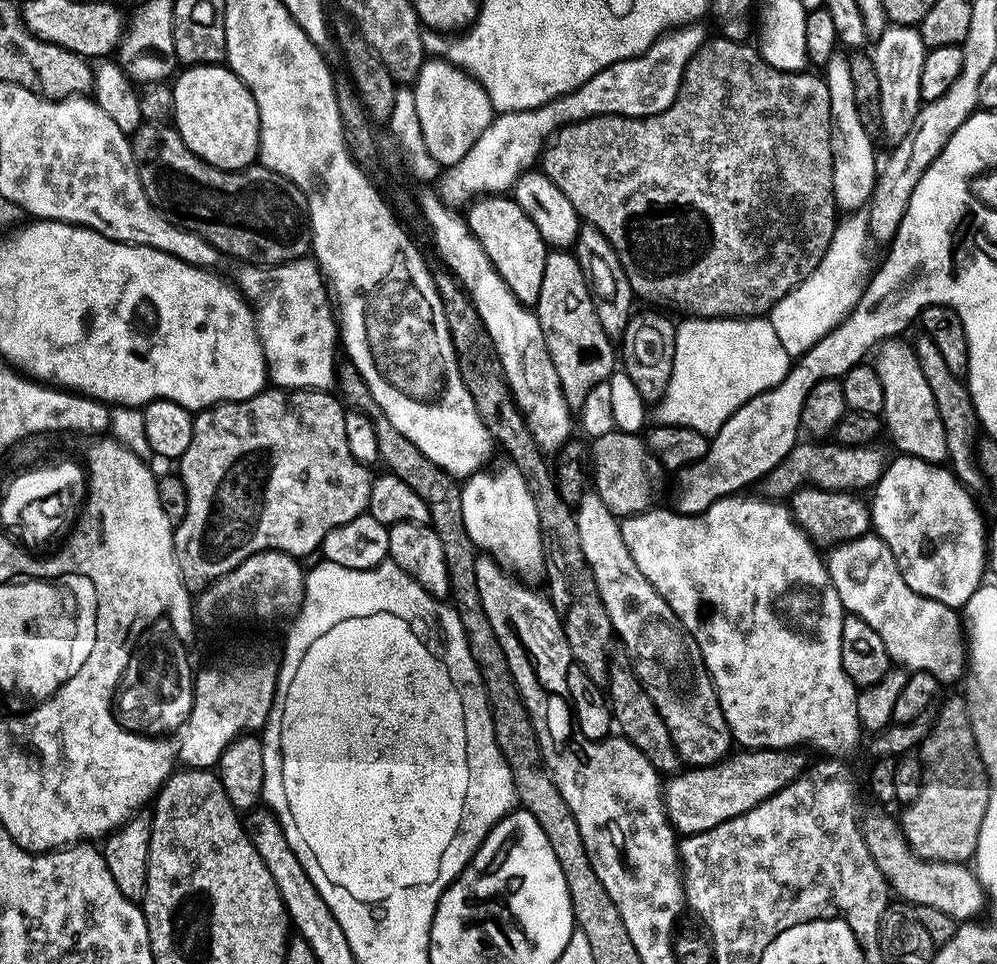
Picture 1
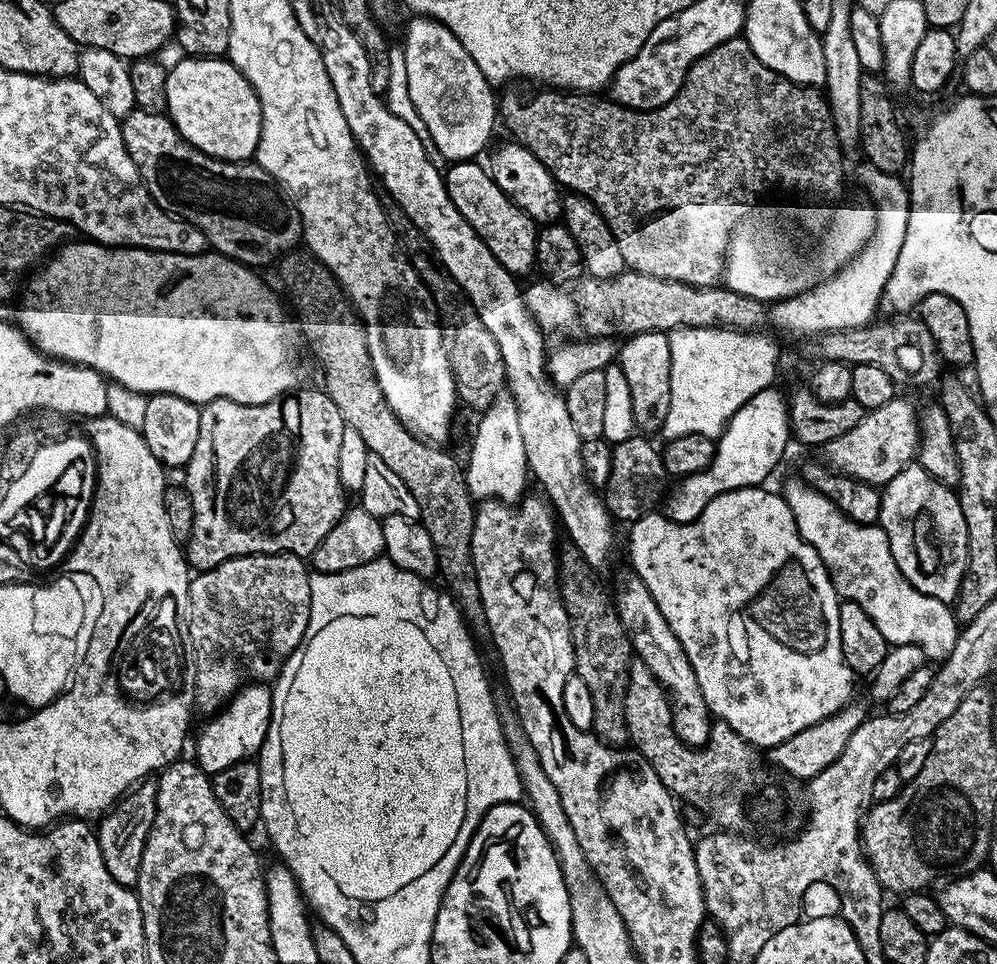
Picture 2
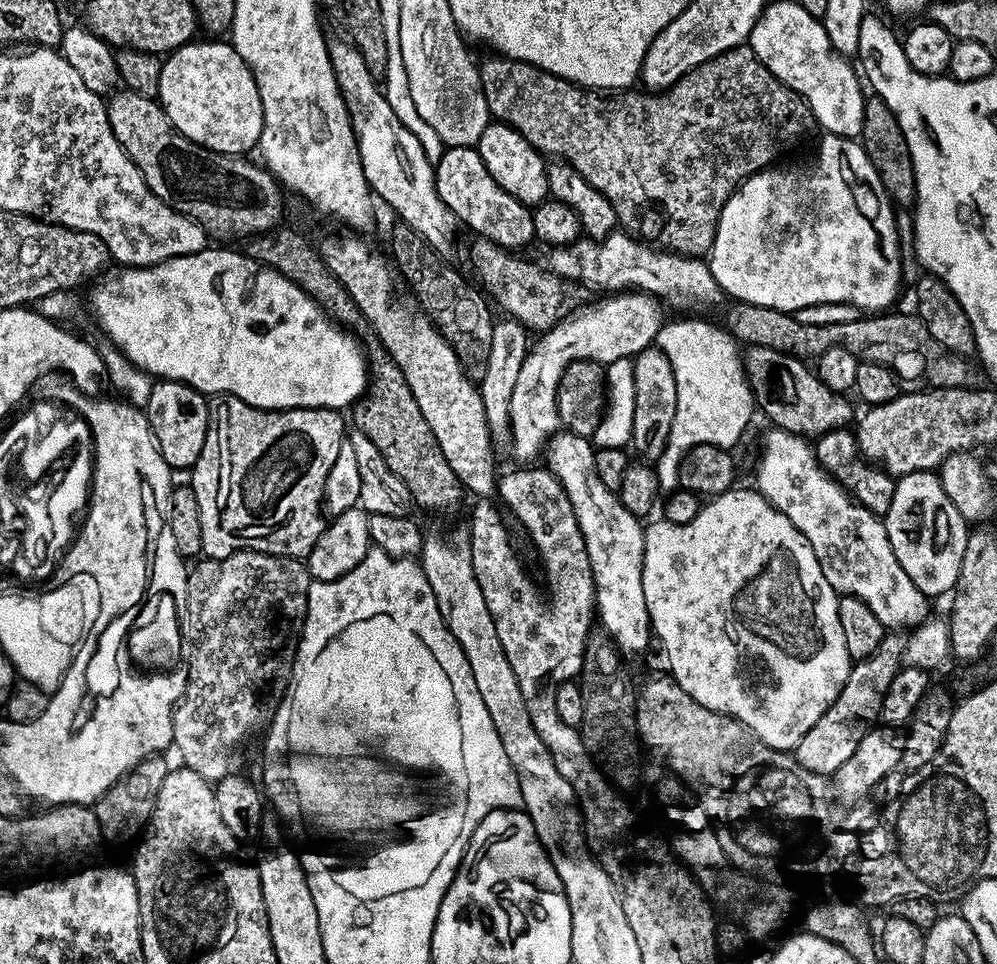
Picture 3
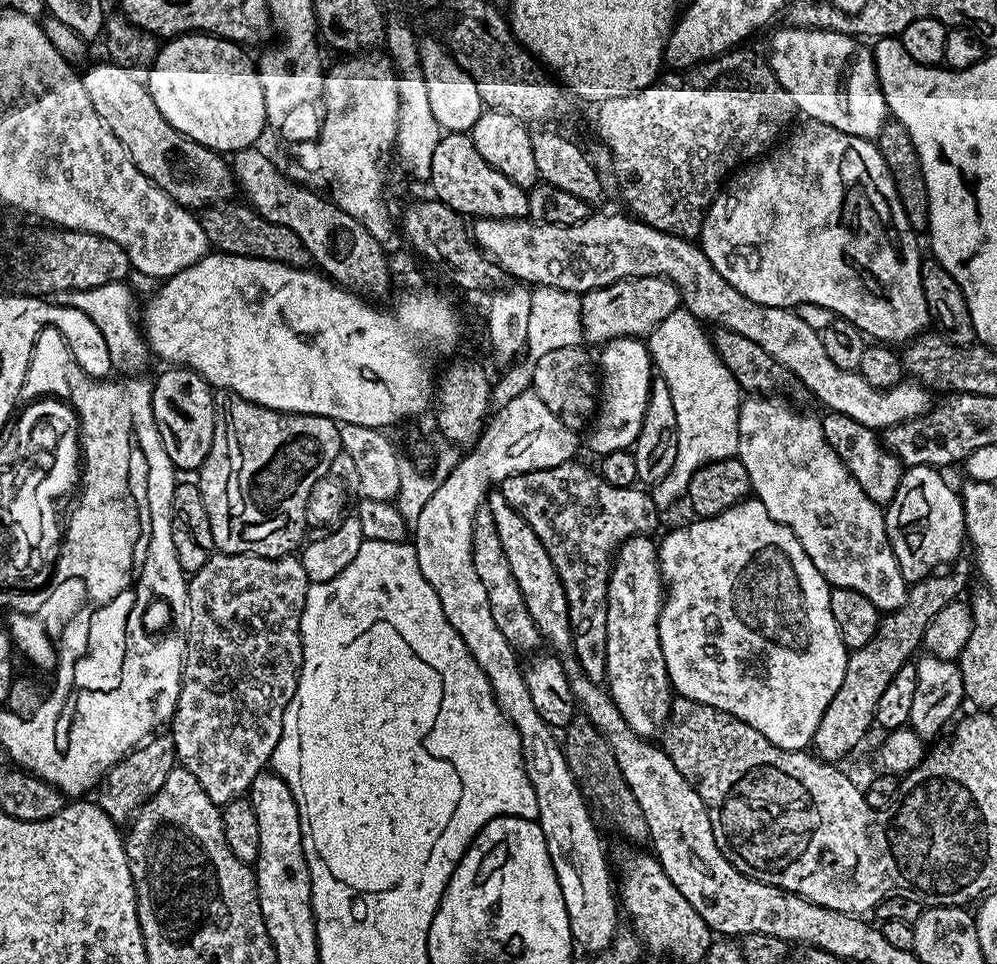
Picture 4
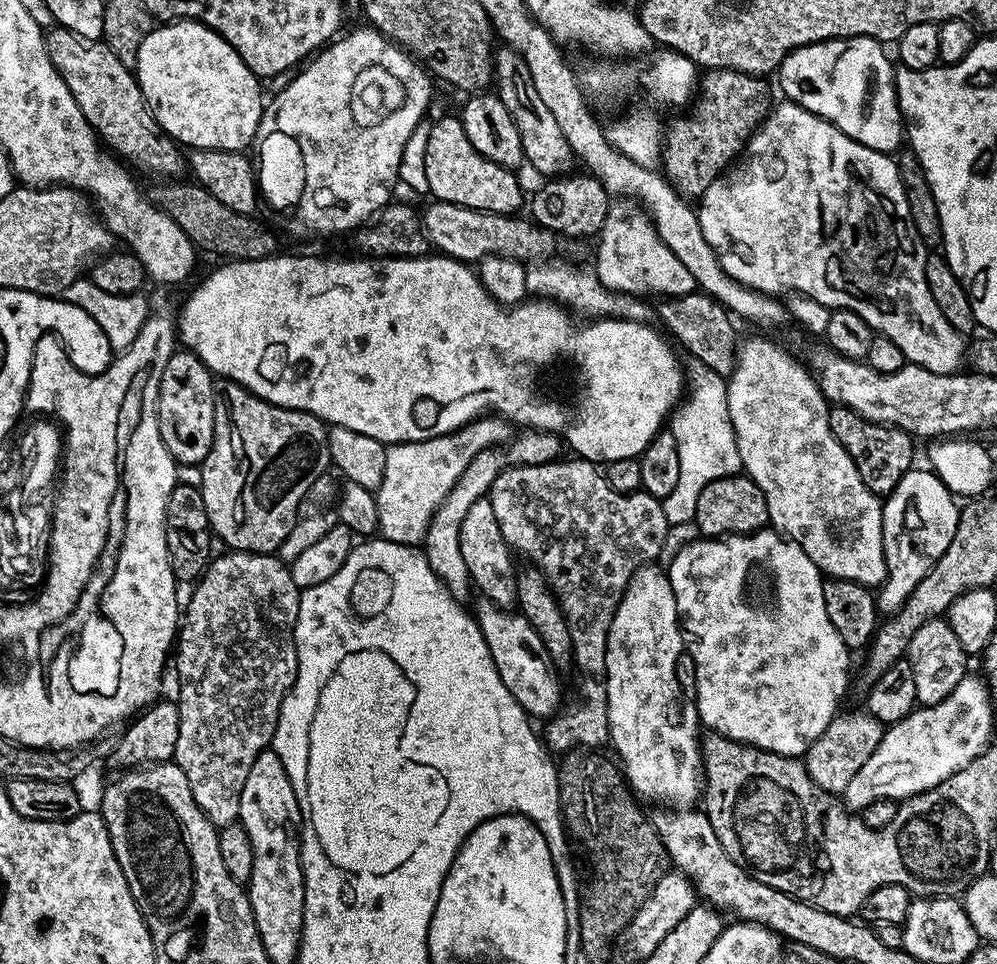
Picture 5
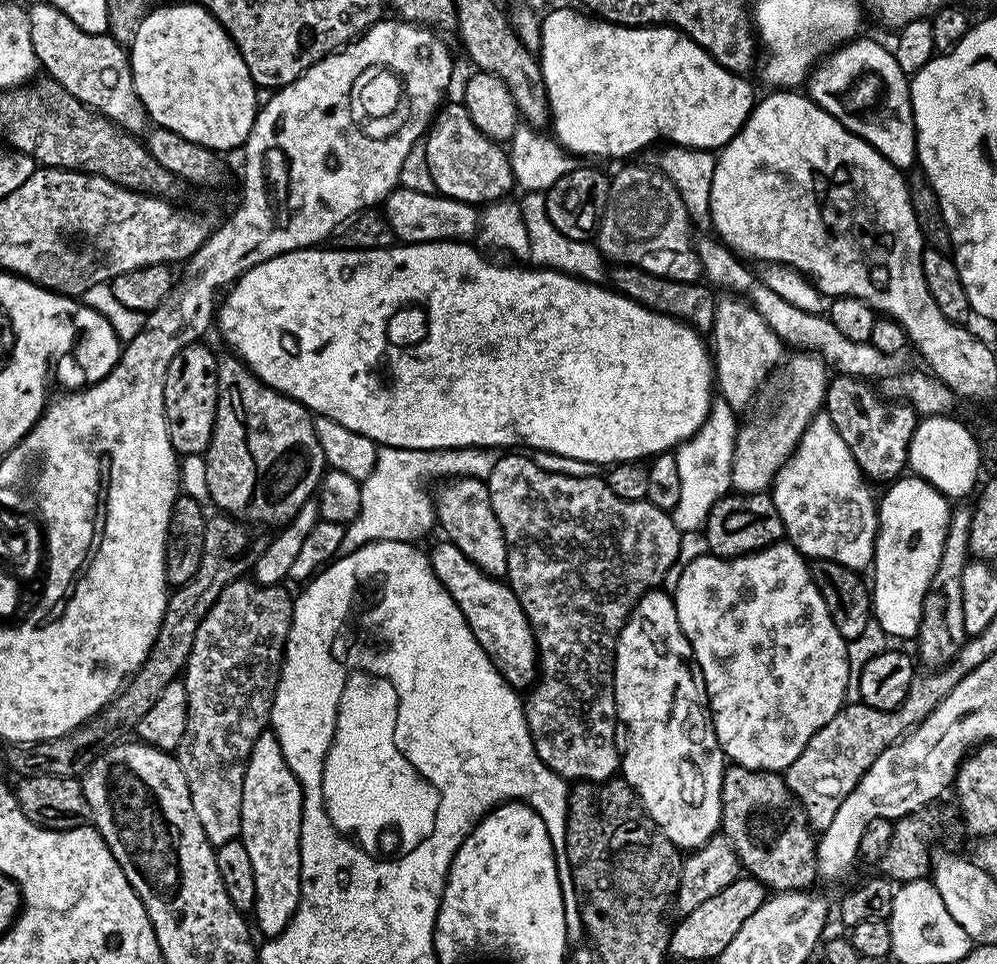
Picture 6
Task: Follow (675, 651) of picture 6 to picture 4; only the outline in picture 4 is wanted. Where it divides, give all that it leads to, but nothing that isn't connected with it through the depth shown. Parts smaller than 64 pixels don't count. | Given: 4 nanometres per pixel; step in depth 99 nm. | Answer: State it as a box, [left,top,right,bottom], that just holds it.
[602,535,674,738]

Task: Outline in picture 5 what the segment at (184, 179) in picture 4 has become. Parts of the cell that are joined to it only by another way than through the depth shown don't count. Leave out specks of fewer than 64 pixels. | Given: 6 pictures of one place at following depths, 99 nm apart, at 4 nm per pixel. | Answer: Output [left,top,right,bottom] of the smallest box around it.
[46,27,186,178]

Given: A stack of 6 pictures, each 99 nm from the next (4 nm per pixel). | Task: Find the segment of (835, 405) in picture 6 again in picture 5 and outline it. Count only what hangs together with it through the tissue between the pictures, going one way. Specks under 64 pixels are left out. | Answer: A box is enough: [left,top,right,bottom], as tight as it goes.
[826,406,913,498]

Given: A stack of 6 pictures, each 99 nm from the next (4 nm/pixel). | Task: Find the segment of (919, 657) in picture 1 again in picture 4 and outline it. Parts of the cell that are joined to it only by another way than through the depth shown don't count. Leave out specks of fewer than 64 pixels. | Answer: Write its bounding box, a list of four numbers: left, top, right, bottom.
[738,398,910,614]

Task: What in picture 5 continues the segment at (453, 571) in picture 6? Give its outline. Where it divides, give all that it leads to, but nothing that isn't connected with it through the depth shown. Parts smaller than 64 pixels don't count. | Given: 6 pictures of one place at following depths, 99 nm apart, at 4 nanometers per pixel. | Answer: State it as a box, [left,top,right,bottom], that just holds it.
[474,602,560,718]

